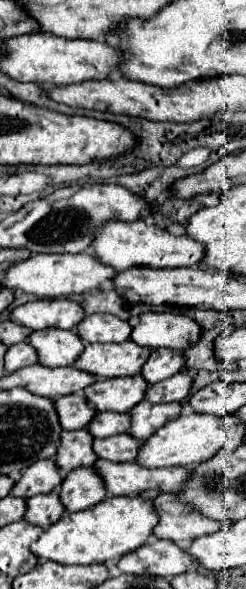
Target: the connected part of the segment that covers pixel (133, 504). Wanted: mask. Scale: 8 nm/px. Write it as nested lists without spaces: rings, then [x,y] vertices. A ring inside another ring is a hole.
[[[114,496],[108,500],[102,500],[100,504],[74,512],[74,514],[64,514],[56,524],[46,528],[40,538],[30,546],[38,562],[58,562],[58,564],[104,564],[106,560],[120,560],[124,554],[140,548],[148,536],[152,534],[152,528],[158,524],[158,516],[154,512],[154,506],[150,500],[142,500],[138,496]]]

